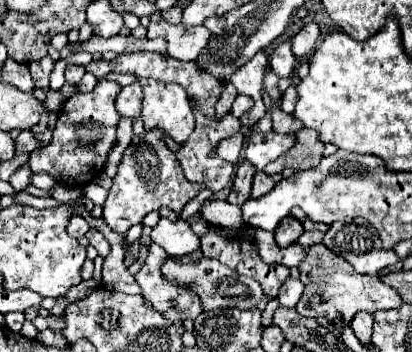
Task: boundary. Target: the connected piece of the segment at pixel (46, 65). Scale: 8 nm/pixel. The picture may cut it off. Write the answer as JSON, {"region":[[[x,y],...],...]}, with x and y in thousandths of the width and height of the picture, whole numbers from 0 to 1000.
{"region":[[[109,159],[109,165],[70,182],[75,222],[80,222],[80,233],[85,233],[90,250],[104,250],[104,256],[119,250],[119,210],[124,210],[129,188],[133,188],[133,176],[129,176],[124,159]]]}

